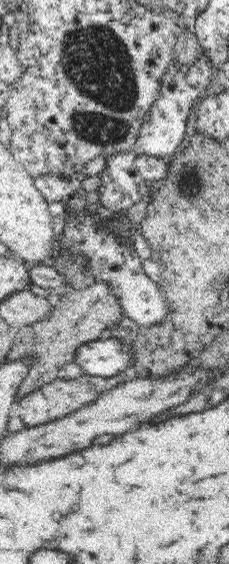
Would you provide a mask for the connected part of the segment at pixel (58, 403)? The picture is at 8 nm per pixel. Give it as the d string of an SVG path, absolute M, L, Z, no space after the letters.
M122 372L109 378L90 374L85 374L82 377L72 380L64 380L57 377L54 381L44 384L43 387L37 388L30 394L19 398L20 417L22 417L24 425L28 425L28 428L56 421L57 419L67 416L70 412L74 413L74 411L78 411L82 405L96 401L98 396L116 387L120 381L126 381L129 376L132 376L132 374Z

